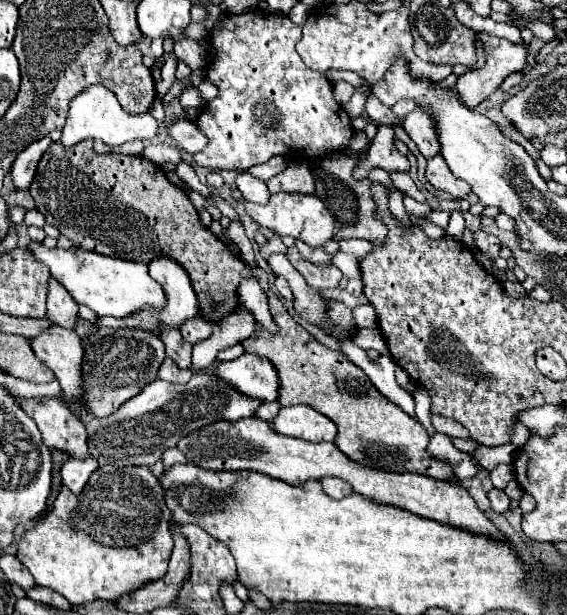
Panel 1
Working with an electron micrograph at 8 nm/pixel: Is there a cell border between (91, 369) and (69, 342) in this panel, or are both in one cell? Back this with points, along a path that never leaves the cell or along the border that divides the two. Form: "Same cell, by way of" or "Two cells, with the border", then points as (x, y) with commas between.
Two cells, with the border (62, 391), (67, 396), (67, 399), (71, 403), (73, 403), (73, 405), (78, 406), (78, 404), (81, 403), (81, 365), (83, 358), (83, 341)

